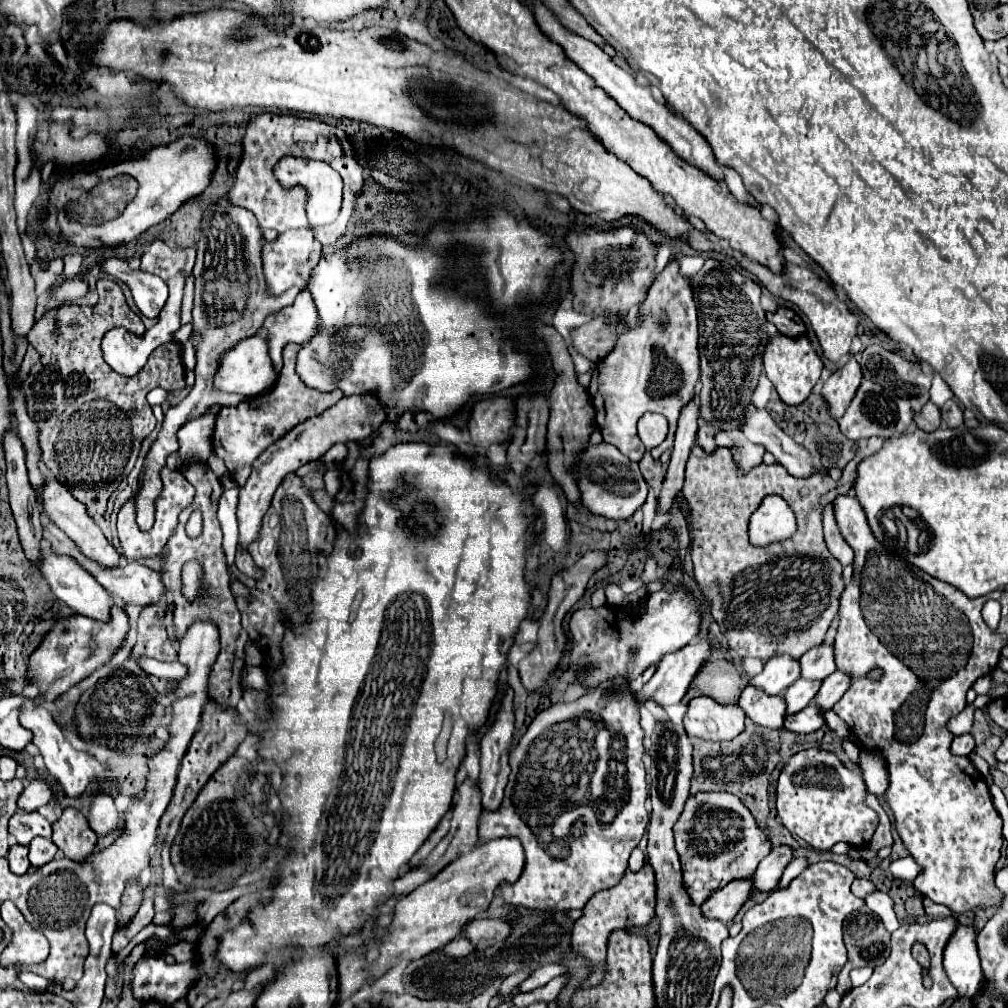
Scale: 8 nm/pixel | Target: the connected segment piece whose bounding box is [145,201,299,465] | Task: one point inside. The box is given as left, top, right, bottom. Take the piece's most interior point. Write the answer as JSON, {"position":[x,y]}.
{"position":[231,302]}

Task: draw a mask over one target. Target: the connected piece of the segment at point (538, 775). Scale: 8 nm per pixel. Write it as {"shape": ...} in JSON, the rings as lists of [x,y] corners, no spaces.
{"shape":[[[593,689],[587,695],[579,697],[577,701],[551,705],[535,715],[535,719],[531,721],[525,735],[509,751],[511,775],[509,775],[509,783],[505,787],[503,803],[499,805],[499,809],[495,809],[495,811],[483,809],[479,815],[479,843],[487,843],[487,841],[499,839],[499,837],[515,837],[521,841],[523,851],[525,851],[525,867],[523,867],[521,877],[515,883],[503,883],[499,887],[499,893],[503,895],[505,903],[517,905],[517,907],[527,907],[527,909],[541,909],[541,911],[581,909],[587,903],[587,897],[591,897],[591,893],[609,889],[611,885],[617,885],[623,879],[623,873],[627,871],[627,859],[629,859],[631,851],[639,845],[639,841],[645,833],[645,827],[649,823],[649,813],[645,807],[649,793],[647,793],[647,781],[645,781],[643,751],[645,749],[643,749],[643,731],[639,725],[639,703],[629,693],[617,693],[611,697],[603,697],[603,693],[599,693],[599,689]]]}

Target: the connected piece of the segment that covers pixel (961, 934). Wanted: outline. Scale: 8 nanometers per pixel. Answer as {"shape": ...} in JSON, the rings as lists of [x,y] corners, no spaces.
{"shape":[[[959,923],[943,949],[943,969],[959,997],[973,997],[983,983],[975,929]]]}

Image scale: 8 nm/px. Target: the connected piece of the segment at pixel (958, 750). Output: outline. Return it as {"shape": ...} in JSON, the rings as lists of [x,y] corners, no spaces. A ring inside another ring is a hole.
{"shape":[[[961,735],[961,737],[955,737],[953,743],[951,743],[951,751],[959,757],[967,757],[971,751],[975,749],[975,741],[971,735]]]}

